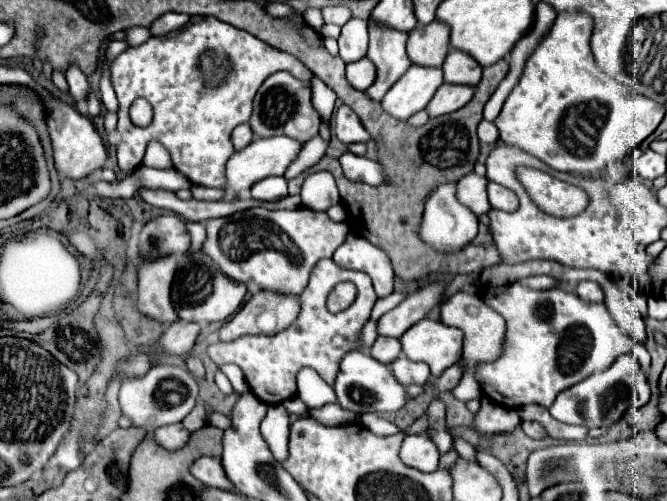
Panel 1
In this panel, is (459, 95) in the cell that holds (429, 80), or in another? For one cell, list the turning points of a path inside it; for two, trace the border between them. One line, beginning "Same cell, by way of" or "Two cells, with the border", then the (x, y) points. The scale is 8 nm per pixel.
Two cells, with the border (425, 110), (434, 94), (438, 91), (438, 88), (445, 83)

